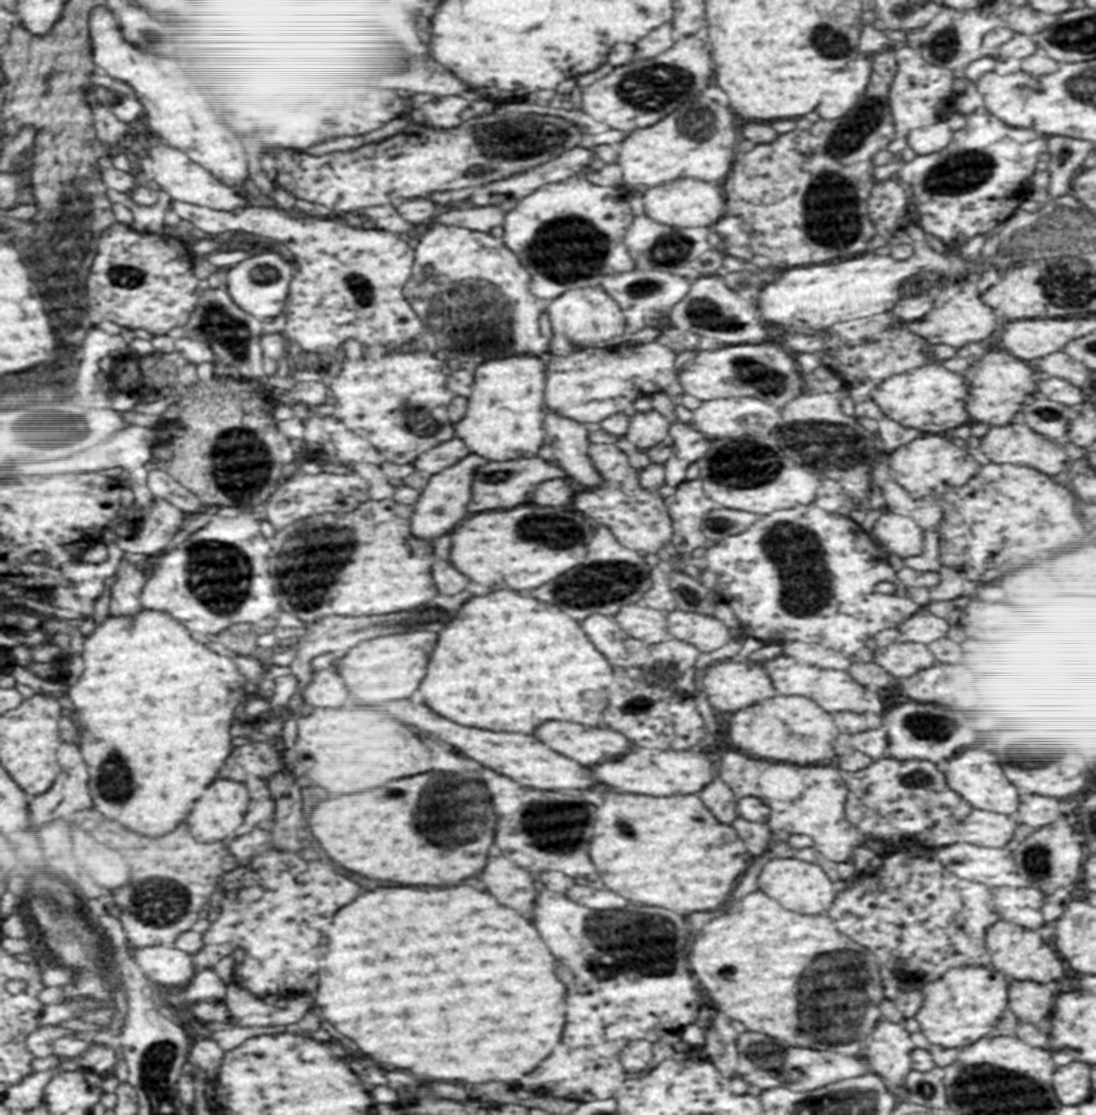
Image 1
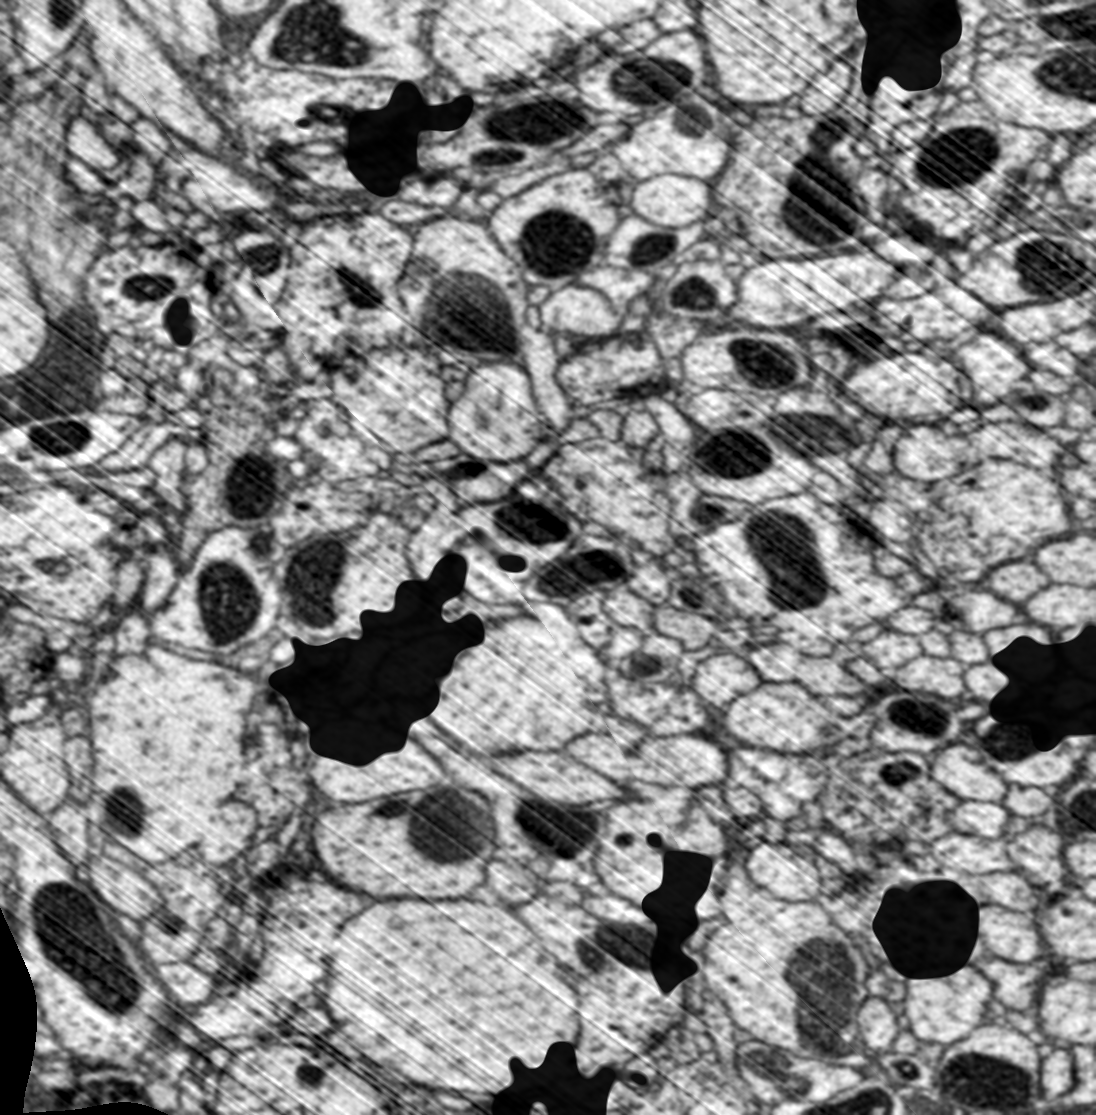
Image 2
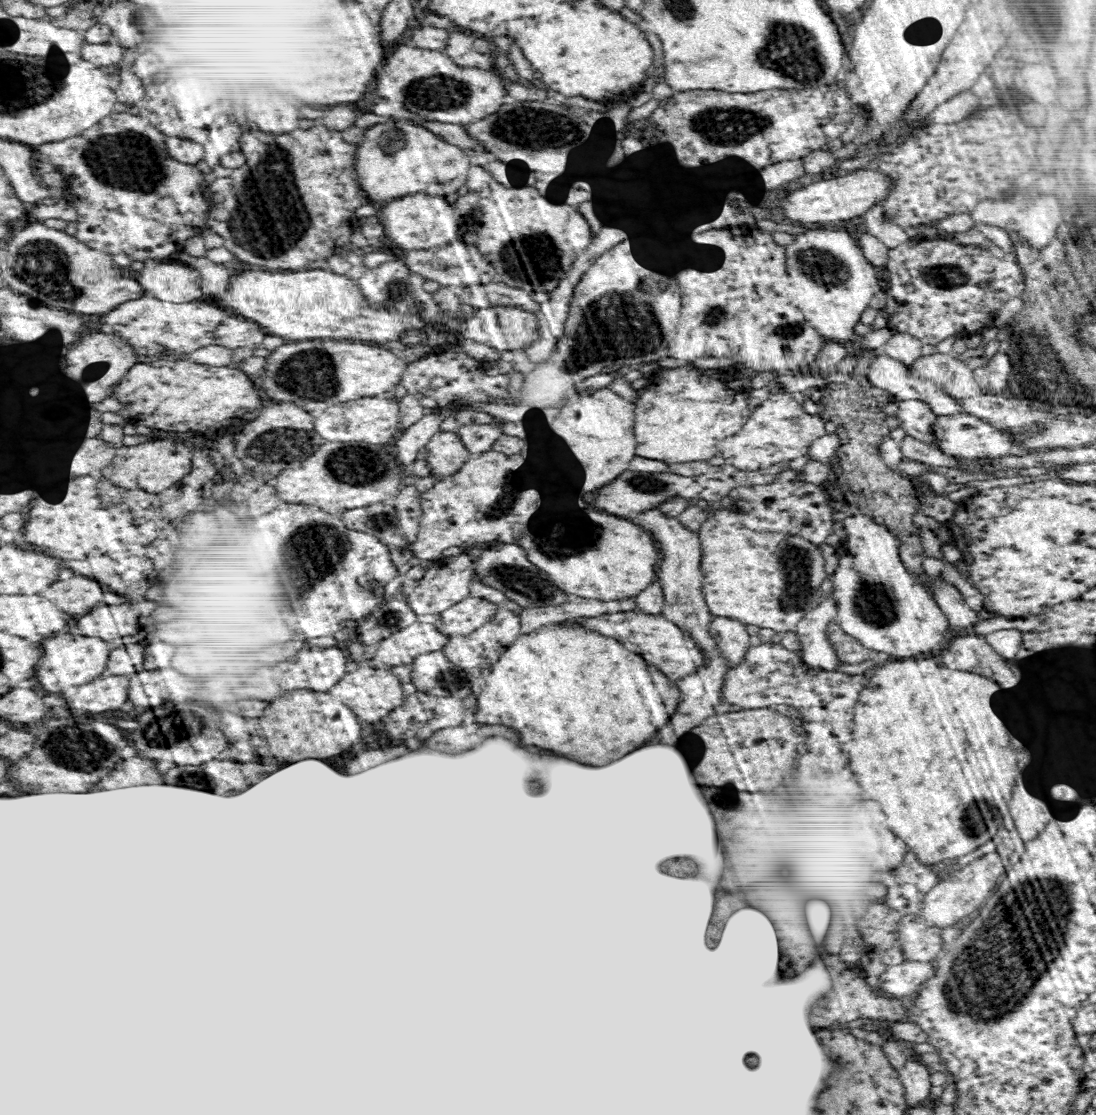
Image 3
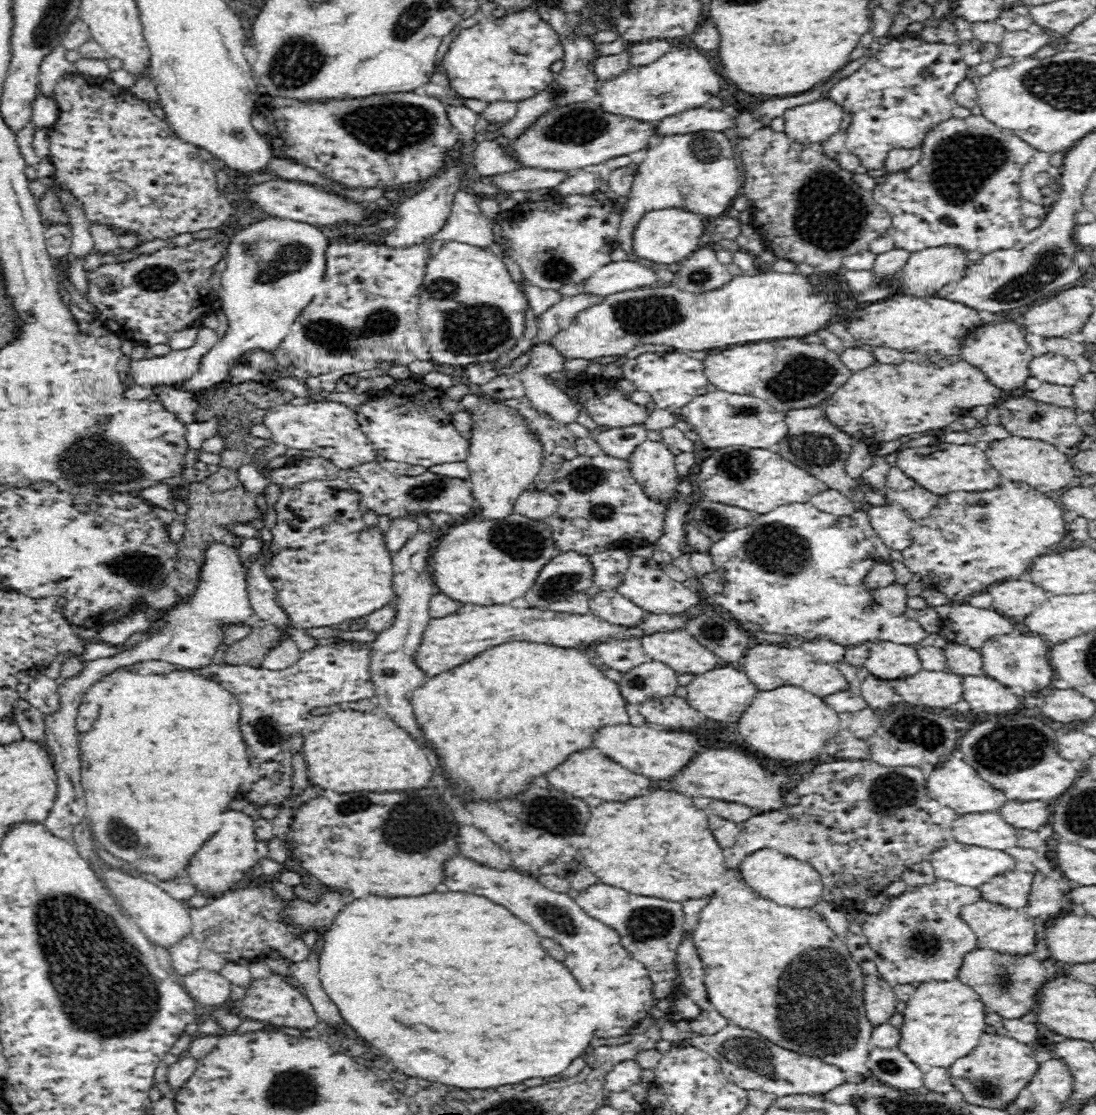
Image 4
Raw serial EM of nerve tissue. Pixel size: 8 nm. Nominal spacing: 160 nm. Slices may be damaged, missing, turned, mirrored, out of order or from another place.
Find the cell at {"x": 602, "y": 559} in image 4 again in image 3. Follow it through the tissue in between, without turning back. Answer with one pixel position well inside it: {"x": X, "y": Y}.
{"x": 484, "y": 647}

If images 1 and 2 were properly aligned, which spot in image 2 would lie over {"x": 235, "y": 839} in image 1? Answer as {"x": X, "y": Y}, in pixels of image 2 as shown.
{"x": 243, "y": 849}

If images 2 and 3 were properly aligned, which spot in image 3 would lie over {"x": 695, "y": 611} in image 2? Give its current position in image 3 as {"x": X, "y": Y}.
{"x": 392, "y": 621}

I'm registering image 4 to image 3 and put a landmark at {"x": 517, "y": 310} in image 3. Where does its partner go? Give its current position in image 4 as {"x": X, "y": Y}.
{"x": 578, "y": 310}

